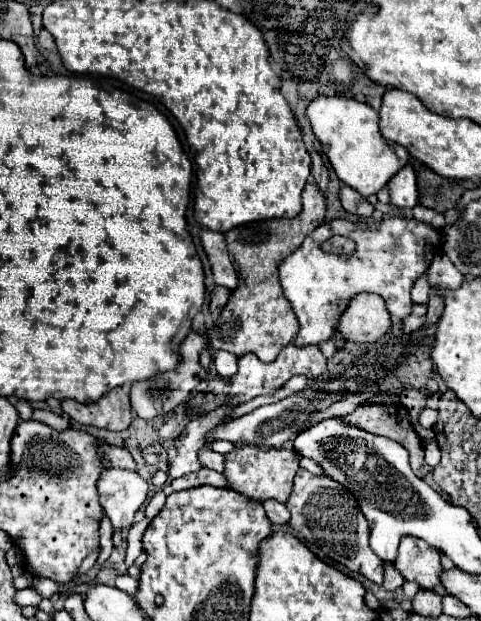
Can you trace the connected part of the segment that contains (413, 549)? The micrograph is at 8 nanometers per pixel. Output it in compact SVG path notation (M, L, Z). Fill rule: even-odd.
M407 535L401 539L395 567L407 581L415 581L423 589L435 589L439 585L439 571L443 569L439 559L441 553L435 547Z

